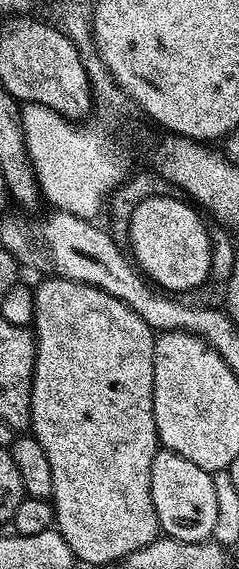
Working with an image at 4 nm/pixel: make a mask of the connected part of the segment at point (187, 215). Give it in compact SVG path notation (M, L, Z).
M151 197L137 203L132 213L129 249L134 264L160 290L176 295L212 276L211 237L199 216L200 210L194 204L178 197Z

